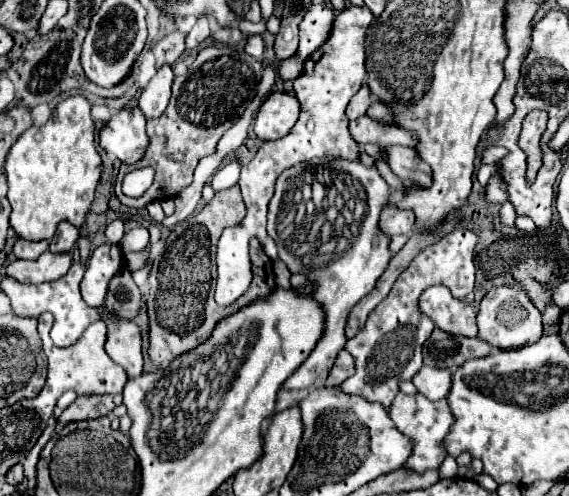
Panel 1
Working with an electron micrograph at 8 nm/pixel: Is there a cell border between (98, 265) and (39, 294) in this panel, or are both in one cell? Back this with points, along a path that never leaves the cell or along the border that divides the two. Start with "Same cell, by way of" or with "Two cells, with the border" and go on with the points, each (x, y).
Two cells, with the border (86, 264), (86, 271), (80, 284), (80, 292), (84, 301), (90, 307), (98, 308)

